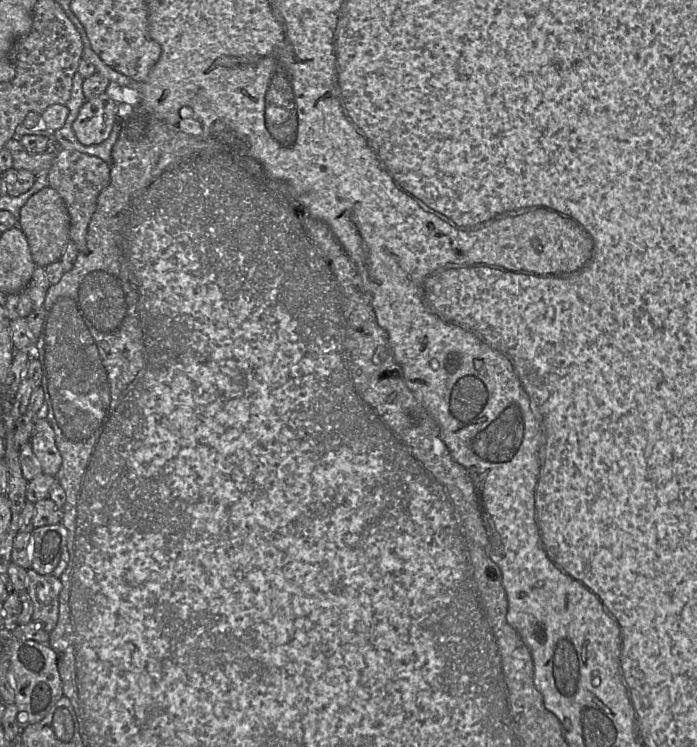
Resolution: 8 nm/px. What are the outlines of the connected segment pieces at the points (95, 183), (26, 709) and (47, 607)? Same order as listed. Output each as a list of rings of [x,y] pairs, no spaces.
[[[59,148],[48,177],[49,186],[60,194],[67,206],[70,216],[70,239],[78,252],[82,252],[86,249],[87,230],[96,210],[98,196],[110,182],[110,164],[99,157],[74,149]]]
[[[12,639],[10,643],[10,673],[14,684],[17,721],[20,729],[23,730],[42,720],[63,696],[57,654],[49,644]]]
[[[27,569],[26,591],[33,605],[32,621],[41,622],[48,633],[54,630],[58,621],[61,590],[60,578]]]

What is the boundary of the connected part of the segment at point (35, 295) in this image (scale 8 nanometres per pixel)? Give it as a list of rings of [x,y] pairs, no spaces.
[[[36,266],[31,280],[19,293],[6,296],[4,309],[11,321],[43,307],[50,283],[45,268]]]

